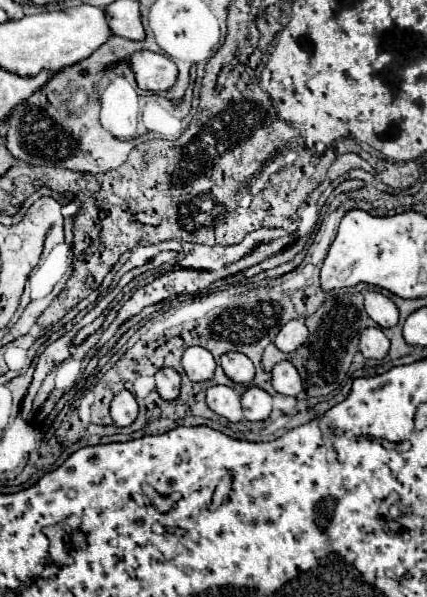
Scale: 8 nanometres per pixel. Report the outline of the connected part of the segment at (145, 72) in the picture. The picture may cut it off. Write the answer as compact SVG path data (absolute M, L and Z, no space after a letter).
M137 51L137 53L129 55L129 57L125 57L125 59L117 61L117 63L107 65L105 69L113 69L113 67L119 65L119 63L127 63L127 65L129 65L129 69L135 73L135 81L137 81L139 89L143 89L143 91L153 91L153 93L169 91L169 89L175 85L175 81L177 81L177 65L175 65L171 59L167 59L165 55L161 55L161 53Z

